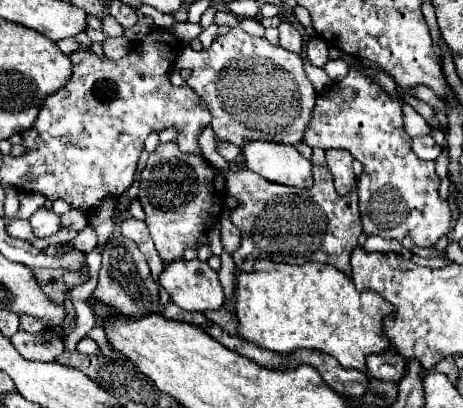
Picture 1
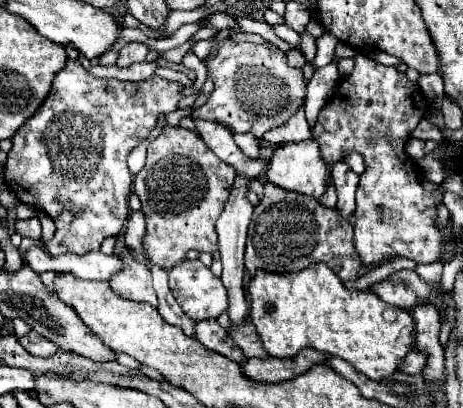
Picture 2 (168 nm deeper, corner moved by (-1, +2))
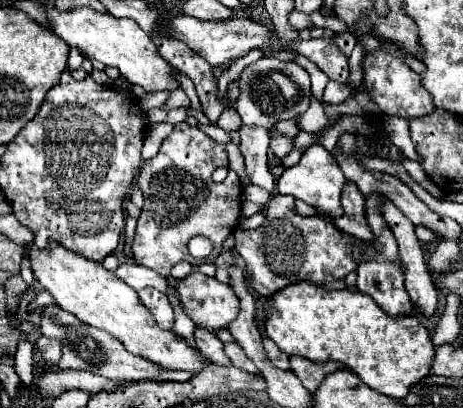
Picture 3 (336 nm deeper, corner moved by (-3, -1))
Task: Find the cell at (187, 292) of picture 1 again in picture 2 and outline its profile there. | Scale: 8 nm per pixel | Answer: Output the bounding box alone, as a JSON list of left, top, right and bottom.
[169,260,227,320]

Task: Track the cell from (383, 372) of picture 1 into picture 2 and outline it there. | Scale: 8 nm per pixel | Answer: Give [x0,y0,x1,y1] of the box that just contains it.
[399,350,423,374]

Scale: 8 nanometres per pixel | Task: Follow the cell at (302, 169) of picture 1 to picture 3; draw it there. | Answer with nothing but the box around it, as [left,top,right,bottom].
[277,145,347,219]

